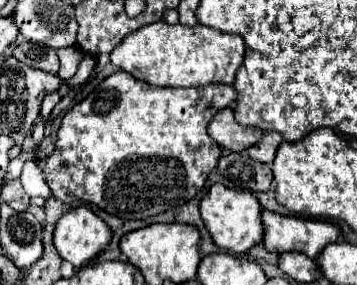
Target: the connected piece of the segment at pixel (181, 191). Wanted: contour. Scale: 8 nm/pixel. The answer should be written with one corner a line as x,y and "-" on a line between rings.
120,70
102,80
96,90
64,114
54,154
38,164
46,174
46,182
54,198
66,204
84,200
112,216
144,220
174,206
182,206
202,190
208,174
216,168
222,154
218,142
214,142
206,132
208,122
218,110
232,106
234,102
236,90
228,84
210,84
186,90
156,88
134,80
132,74

